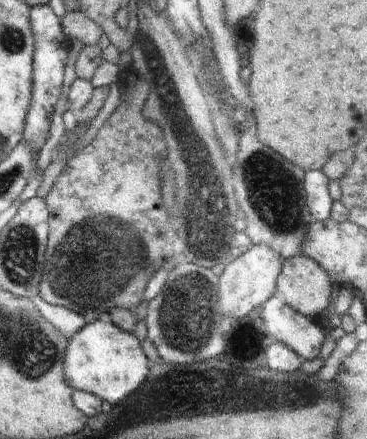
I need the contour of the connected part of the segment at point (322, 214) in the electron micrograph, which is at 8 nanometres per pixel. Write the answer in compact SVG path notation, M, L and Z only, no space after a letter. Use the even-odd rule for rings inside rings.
M322 170L304 171L306 203L316 221L326 221L330 218L333 200L328 191L329 181Z

